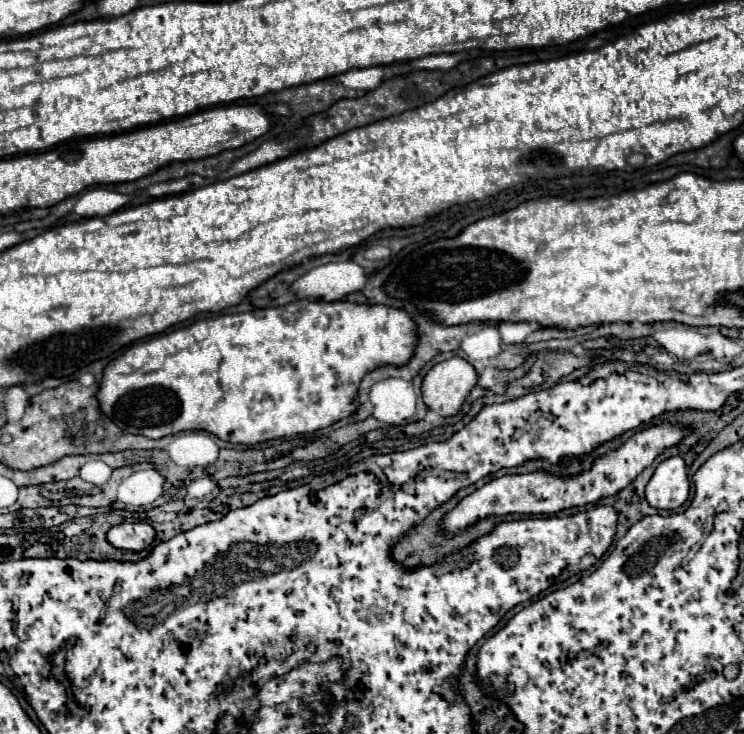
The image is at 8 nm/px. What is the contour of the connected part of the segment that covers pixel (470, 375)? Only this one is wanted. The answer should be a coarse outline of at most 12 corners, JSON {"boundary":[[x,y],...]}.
{"boundary":[[453,356],[429,370],[423,400],[455,416],[477,382],[477,370]]}

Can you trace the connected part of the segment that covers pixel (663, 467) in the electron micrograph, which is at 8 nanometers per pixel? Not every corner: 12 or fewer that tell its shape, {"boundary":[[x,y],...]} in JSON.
{"boundary":[[663,460],[645,498],[653,508],[677,510],[689,496],[685,462]]}

